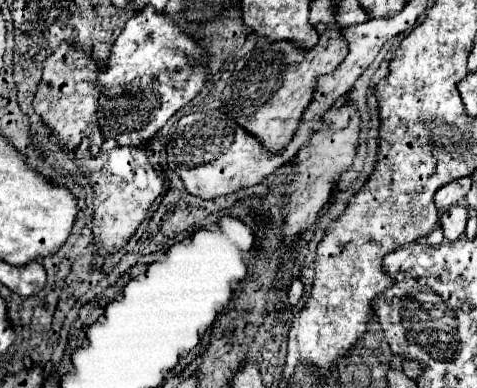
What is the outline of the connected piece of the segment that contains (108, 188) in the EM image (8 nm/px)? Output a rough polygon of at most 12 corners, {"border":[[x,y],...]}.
{"border":[[151,146],[75,148],[95,190],[95,260],[117,252],[163,190]]}

